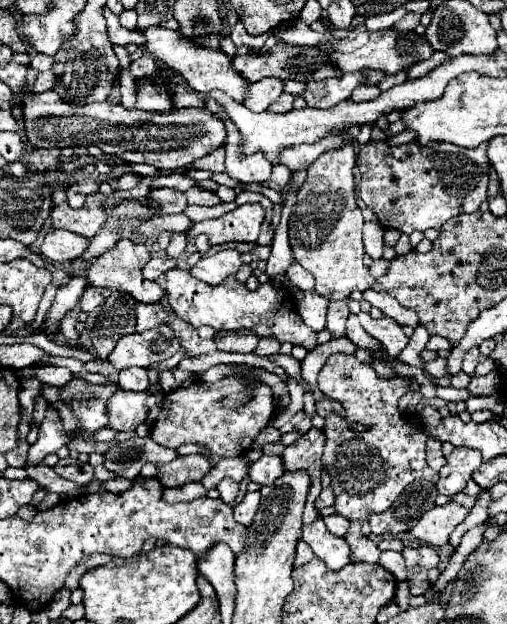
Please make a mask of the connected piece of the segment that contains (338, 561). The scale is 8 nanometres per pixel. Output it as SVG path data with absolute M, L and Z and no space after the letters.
M318 517L318 521L312 521L310 525L304 525L302 529L302 539L312 547L314 555L318 559L324 561L326 569L330 571L338 571L342 569L344 565L348 565L348 545L344 539L340 537L334 537L324 521Z

